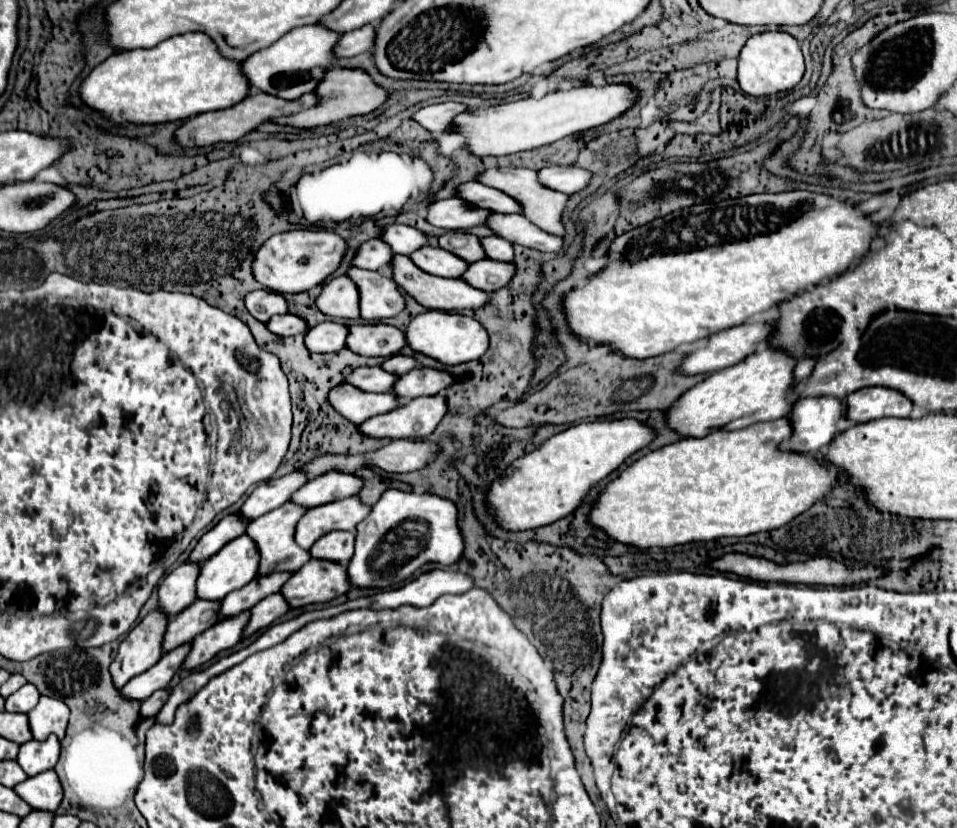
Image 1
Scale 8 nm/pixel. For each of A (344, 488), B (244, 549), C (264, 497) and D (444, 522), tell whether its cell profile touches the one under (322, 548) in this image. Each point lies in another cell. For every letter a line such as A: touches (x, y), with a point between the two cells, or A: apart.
A: apart
B: apart
C: apart
D: touches (354, 548)

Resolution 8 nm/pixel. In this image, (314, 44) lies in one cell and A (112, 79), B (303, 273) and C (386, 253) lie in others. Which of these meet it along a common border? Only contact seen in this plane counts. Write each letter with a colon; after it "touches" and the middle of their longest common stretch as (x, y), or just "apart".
A: touches (244, 75)
B: apart
C: apart

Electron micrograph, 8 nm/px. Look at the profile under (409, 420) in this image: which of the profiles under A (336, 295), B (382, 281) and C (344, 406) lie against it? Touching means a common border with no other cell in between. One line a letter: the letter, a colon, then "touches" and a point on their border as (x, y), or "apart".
A: apart
B: apart
C: touches (380, 414)

